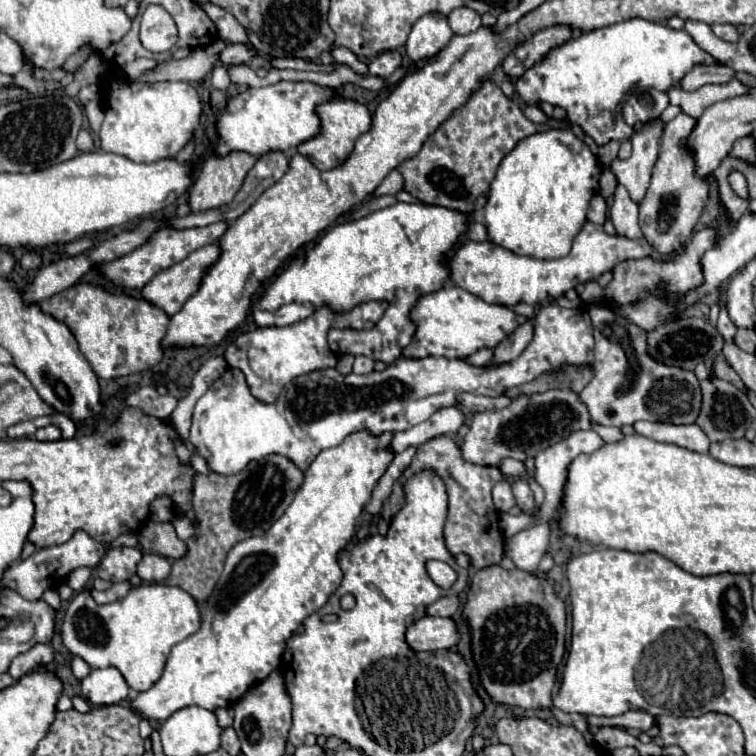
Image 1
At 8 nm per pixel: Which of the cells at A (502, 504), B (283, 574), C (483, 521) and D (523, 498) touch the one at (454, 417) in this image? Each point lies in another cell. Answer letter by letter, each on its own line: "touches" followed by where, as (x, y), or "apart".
A: apart
B: touches (389, 444)
C: touches (435, 436)
D: apart

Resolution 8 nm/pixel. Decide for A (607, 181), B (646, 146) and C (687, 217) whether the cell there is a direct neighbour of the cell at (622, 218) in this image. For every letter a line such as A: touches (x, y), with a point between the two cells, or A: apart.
A: touches (614, 191)
B: touches (629, 194)
C: touches (638, 221)

